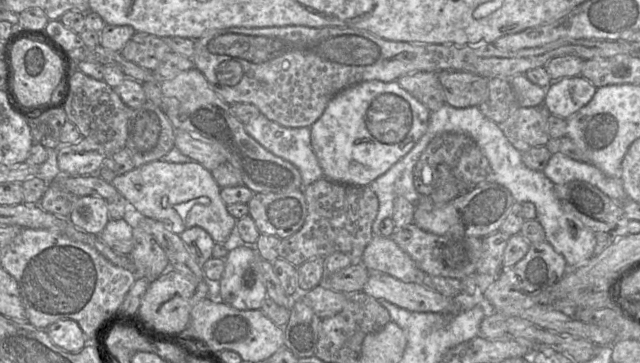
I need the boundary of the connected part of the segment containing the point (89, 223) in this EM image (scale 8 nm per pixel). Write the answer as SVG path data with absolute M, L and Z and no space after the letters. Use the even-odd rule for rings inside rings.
M97 196L77 197L69 215L76 227L93 235L99 235L110 219L106 201Z

